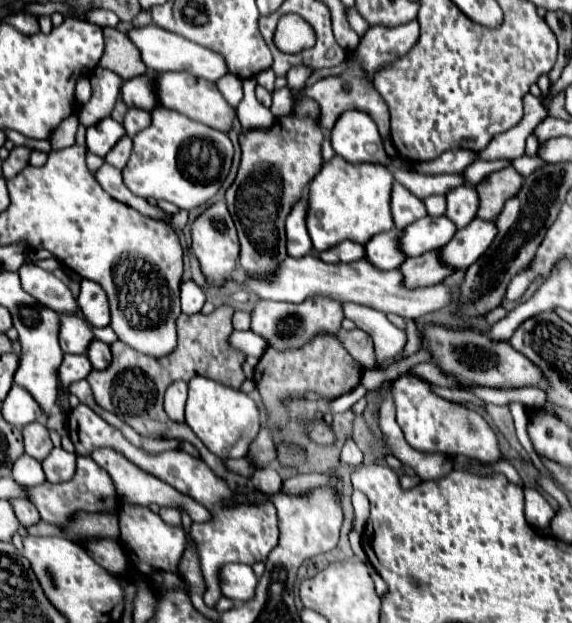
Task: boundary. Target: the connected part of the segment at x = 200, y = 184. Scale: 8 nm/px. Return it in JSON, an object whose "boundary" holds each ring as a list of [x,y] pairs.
{"boundary":[[[156,107],[152,123],[134,137],[134,149],[126,169],[122,169],[124,185],[138,197],[170,201],[180,209],[194,209],[212,199],[232,165],[234,147],[224,131],[190,121],[188,117]]]}

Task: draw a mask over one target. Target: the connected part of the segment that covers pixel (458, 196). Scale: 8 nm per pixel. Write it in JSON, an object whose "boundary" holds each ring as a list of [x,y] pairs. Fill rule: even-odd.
{"boundary":[[[460,185],[458,189],[450,189],[450,193],[446,193],[448,199],[448,209],[446,209],[446,217],[456,225],[456,229],[466,227],[478,209],[478,195],[474,189]]]}

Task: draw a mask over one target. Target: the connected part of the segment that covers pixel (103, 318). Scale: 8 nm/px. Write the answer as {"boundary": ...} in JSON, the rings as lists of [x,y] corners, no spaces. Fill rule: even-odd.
{"boundary":[[[82,279],[82,291],[78,295],[78,305],[94,327],[106,327],[110,323],[110,311],[108,311],[108,298],[104,289],[88,279]]]}

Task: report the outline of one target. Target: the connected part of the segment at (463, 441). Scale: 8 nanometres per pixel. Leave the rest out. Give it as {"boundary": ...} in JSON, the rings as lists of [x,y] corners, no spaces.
{"boundary":[[[404,373],[390,383],[388,393],[392,395],[396,407],[396,421],[408,445],[416,447],[416,451],[442,453],[448,457],[466,455],[484,463],[498,463],[502,459],[498,437],[488,421],[478,411],[436,395],[430,383]]]}

